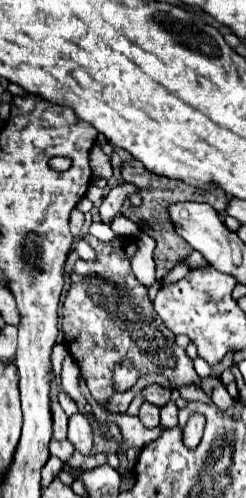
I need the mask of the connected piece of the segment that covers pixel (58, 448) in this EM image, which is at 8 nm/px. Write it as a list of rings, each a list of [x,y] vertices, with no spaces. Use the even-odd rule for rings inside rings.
[[[51,441],[51,445],[49,445],[49,451],[51,451],[51,455],[55,455],[55,457],[59,457],[61,461],[67,461],[71,455],[73,455],[73,451],[75,451],[75,447],[69,443],[69,441]]]

